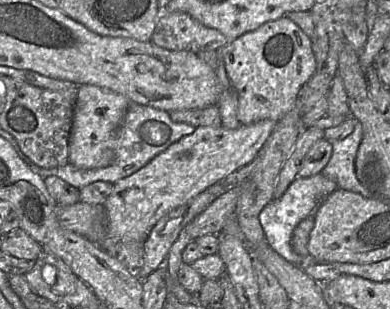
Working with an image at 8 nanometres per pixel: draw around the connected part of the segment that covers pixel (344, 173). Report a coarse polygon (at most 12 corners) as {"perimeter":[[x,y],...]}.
{"perimeter":[[362,126],[332,141],[321,174],[339,189],[371,198],[355,175]]}

